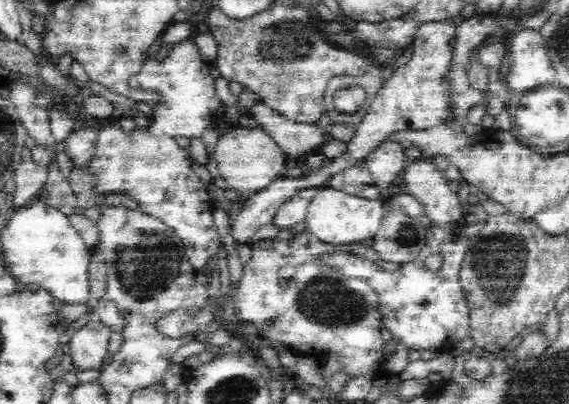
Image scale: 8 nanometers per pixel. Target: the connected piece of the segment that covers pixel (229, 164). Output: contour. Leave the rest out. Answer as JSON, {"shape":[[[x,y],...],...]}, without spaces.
{"shape":[[[235,125],[219,137],[211,166],[220,183],[240,193],[243,199],[261,192],[288,170],[288,159],[263,129]]]}

